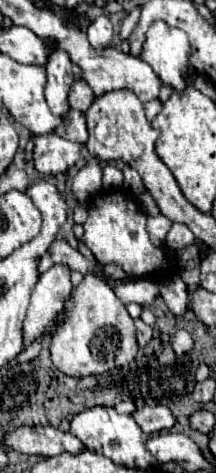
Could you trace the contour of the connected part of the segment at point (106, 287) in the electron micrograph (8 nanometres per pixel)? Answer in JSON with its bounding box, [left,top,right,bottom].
[51,274,139,376]

